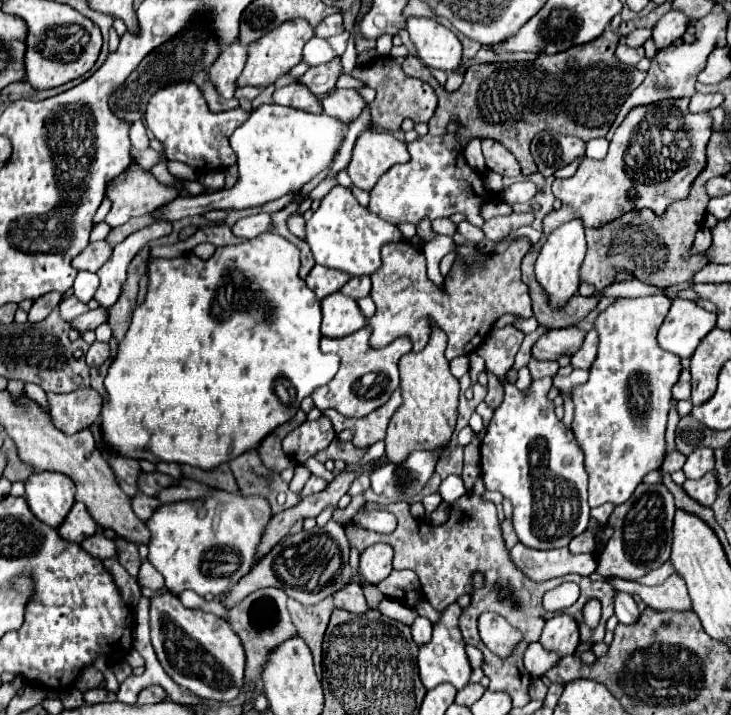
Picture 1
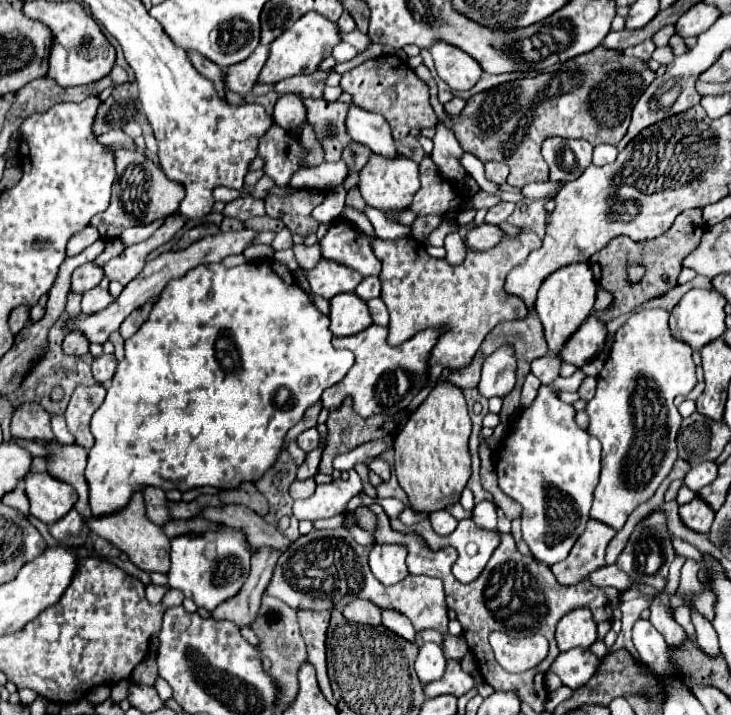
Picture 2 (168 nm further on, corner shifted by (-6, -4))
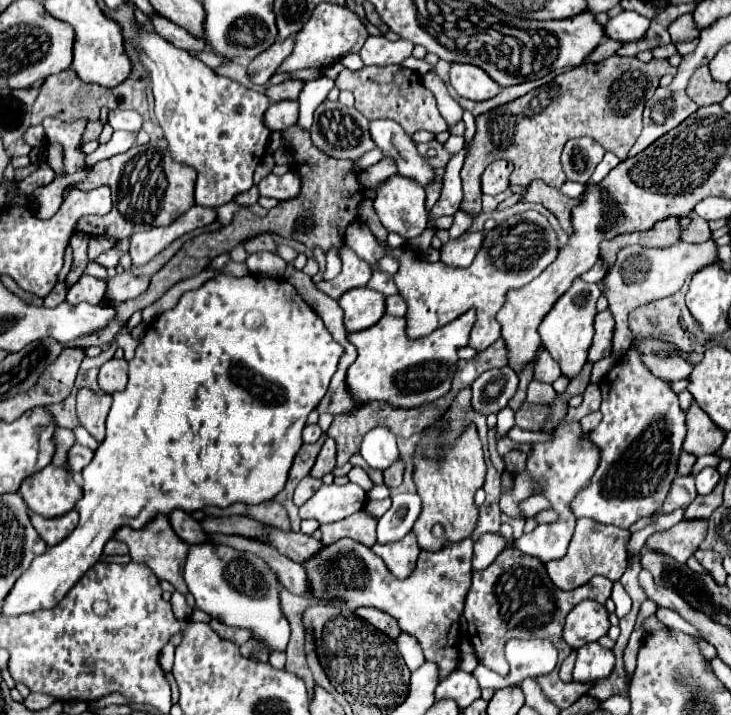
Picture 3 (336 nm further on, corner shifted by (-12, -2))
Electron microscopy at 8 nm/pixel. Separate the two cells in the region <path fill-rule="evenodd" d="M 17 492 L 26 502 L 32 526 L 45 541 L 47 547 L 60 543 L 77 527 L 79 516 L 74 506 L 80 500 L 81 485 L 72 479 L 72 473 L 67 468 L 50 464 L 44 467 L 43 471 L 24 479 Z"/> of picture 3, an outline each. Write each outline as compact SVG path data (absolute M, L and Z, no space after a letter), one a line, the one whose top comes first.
M50 464L24 479L17 492L26 502L30 514L54 518L74 510L80 500L81 485L72 479L67 468Z
M72 510L54 518L44 518L37 514L30 514L30 520L38 535L45 541L46 546L53 547L74 531L79 522L79 516L75 510Z

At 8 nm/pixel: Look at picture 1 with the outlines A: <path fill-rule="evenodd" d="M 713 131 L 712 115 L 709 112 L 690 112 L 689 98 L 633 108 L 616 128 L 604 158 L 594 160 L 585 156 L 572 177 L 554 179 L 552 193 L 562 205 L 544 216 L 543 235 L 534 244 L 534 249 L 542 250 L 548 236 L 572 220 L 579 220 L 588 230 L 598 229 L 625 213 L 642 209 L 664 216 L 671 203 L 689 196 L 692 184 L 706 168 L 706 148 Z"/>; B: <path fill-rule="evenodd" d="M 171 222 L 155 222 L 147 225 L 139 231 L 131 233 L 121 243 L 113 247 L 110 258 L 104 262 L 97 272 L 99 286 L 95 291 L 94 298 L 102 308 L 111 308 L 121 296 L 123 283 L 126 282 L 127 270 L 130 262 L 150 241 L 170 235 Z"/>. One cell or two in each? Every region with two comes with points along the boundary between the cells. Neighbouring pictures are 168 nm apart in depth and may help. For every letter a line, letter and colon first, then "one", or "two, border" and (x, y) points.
A: one
B: one

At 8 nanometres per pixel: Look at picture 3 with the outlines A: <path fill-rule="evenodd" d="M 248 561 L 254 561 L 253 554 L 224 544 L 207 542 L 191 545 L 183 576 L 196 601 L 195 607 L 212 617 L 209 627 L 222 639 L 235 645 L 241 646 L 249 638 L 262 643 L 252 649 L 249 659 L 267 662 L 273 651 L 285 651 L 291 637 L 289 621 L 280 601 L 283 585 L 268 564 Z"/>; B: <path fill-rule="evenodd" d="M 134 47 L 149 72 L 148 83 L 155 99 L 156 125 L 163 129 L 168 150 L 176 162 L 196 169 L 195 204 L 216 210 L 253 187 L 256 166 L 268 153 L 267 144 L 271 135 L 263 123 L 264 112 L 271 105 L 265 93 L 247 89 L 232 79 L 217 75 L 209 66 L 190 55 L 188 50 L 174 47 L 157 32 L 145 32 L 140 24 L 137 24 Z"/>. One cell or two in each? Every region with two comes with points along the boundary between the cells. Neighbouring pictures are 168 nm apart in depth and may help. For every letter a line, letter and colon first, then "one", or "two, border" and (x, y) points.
A: two, border (212, 619), (216, 618), (228, 626), (245, 628), (250, 633), (250, 637)
B: one

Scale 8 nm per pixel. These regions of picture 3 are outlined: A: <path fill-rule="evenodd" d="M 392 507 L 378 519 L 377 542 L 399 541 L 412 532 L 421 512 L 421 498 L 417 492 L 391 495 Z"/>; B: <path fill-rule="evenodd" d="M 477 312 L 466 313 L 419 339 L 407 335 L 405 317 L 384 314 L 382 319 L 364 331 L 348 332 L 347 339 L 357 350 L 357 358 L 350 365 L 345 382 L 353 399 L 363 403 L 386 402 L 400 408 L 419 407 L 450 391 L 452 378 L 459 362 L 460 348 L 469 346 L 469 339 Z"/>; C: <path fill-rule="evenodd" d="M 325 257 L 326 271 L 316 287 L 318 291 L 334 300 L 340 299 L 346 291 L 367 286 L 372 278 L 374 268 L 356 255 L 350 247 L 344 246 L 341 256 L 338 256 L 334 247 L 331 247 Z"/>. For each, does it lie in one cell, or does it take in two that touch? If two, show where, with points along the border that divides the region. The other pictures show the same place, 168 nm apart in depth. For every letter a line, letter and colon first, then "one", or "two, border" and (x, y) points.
A: one
B: one
C: two, border (340, 256), (341, 269), (339, 273), (329, 280), (322, 280)

